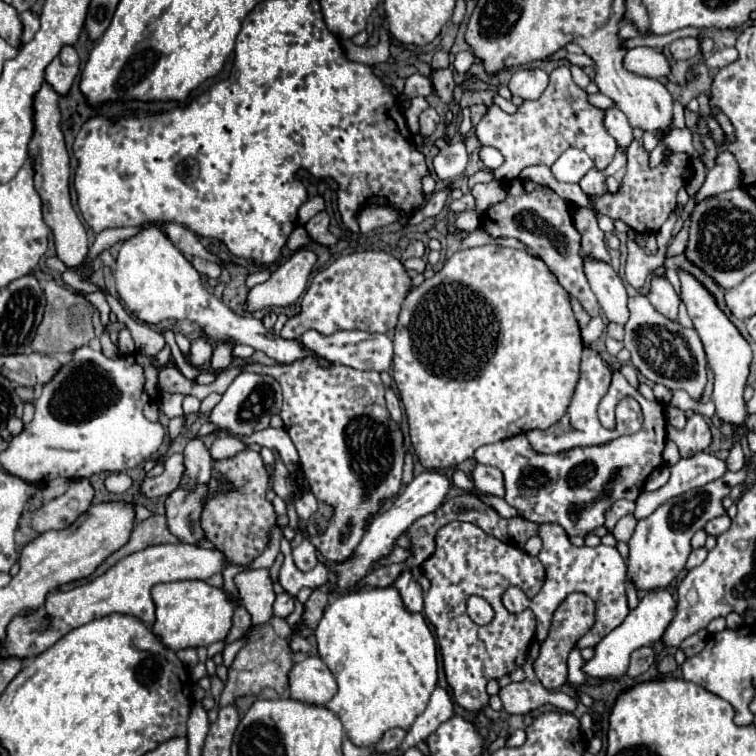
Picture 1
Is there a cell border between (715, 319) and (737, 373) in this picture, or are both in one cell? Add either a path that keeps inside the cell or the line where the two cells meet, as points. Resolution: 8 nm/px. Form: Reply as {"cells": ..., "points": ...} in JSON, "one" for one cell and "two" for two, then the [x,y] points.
{"cells":"one","points":[[723,346]]}

